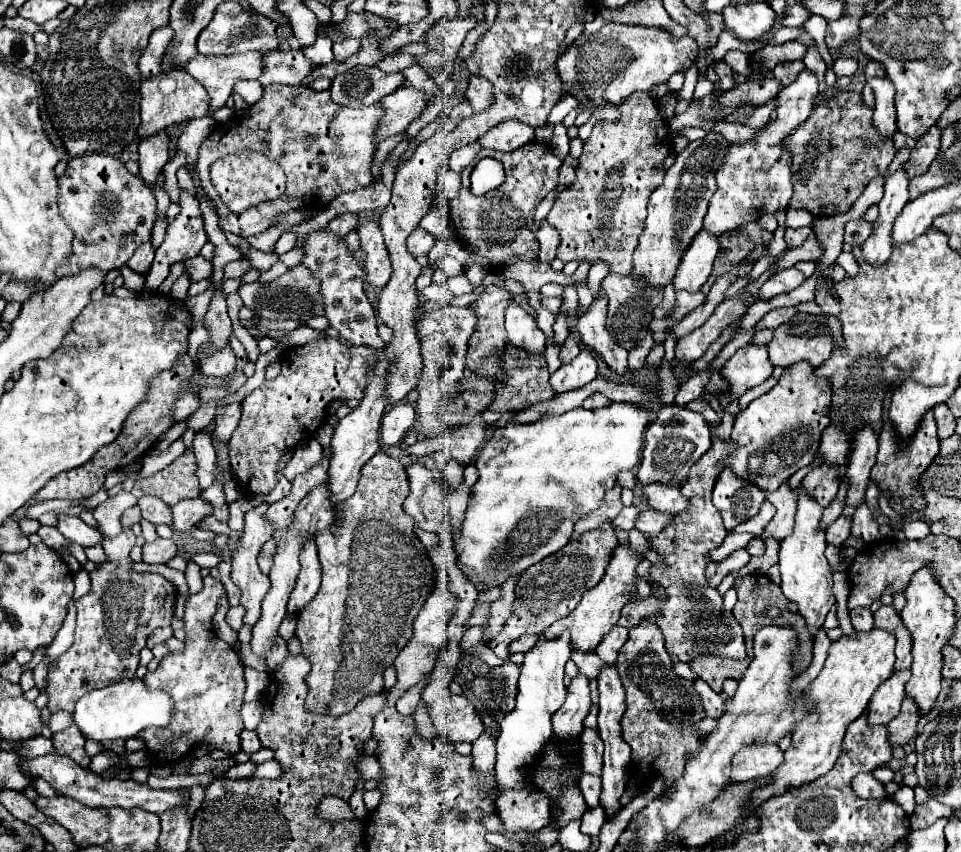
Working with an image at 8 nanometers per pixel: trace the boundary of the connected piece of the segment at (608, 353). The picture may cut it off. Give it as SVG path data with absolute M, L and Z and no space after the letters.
M602 291L598 293L598 299L590 305L588 313L584 317L578 319L576 331L580 335L580 341L590 347L592 351L596 351L602 361L618 375L622 377L626 371L626 355L628 351L624 347L620 347L614 337L608 333L606 329L606 297L602 297Z

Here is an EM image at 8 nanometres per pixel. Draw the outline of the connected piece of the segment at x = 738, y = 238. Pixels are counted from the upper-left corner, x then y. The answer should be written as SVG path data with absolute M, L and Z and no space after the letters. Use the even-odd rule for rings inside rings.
M756 221L754 223L748 223L746 229L736 229L734 233L726 233L726 235L718 237L720 239L720 257L716 259L714 269L712 269L712 275L710 275L708 283L702 287L702 293L707 295L710 287L714 285L714 281L720 275L724 275L726 271L730 271L730 267L742 263L742 259L746 259L746 255L750 255L750 251L754 247L758 247L758 243L766 243L768 245L772 237L774 235L768 233L768 231L764 231L762 227L758 227ZM746 231L750 231L748 237L744 235Z

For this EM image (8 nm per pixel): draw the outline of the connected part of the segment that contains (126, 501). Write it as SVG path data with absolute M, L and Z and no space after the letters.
M120 491L118 495L108 497L102 505L98 505L96 509L92 509L92 513L94 513L96 521L98 521L98 529L102 531L102 535L106 535L106 537L118 535L122 531L122 527L120 527L120 515L128 507L136 505L136 501L138 499L132 493Z

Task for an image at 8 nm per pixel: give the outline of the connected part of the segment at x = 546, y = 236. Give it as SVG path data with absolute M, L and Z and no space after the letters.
M542 221L540 229L536 231L536 239L538 239L538 243L540 243L538 261L550 263L550 261L556 257L556 249L558 249L558 243L560 243L558 229L556 229L556 227L550 227L550 223Z

